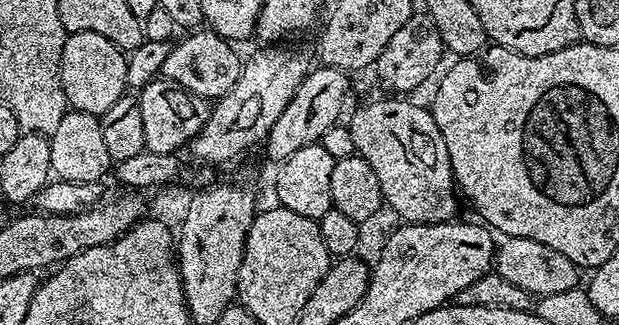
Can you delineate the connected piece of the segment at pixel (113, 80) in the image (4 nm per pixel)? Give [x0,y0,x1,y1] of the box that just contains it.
[61,31,127,116]

